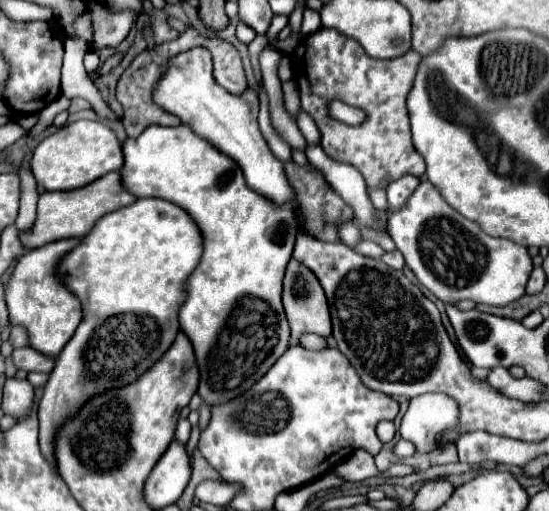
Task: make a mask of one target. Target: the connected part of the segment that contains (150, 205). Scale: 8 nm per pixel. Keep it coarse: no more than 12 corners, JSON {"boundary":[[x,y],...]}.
{"boundary":[[171,201],[101,217],[57,275],[77,339],[39,445],[171,347],[203,235]]}

